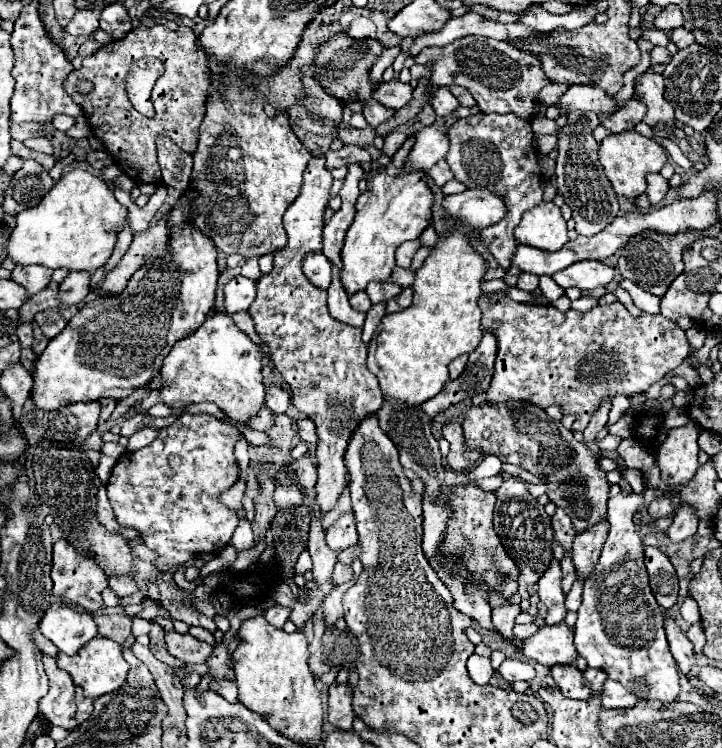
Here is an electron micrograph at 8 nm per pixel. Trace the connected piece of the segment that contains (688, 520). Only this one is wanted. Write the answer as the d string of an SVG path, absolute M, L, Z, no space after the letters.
M680 504L678 512L674 514L674 522L668 528L668 538L672 542L680 542L680 540L694 536L698 530L698 522L700 522L700 518L696 516L696 508L692 508L688 504Z

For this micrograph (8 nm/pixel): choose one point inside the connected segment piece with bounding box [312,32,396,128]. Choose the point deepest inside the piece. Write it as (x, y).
(342, 65)

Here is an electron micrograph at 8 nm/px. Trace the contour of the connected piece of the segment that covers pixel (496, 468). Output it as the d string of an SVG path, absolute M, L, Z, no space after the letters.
M488 454L484 460L480 460L476 464L476 468L470 472L470 478L486 478L486 476L494 476L502 470L502 460L498 456L492 456Z

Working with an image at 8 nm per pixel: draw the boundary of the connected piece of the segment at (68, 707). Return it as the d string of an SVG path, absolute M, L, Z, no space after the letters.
M44 654L44 670L50 678L50 692L40 700L40 712L54 726L62 726L66 730L76 728L78 724L74 722L76 704L72 678L68 676L68 672L60 670L56 666L56 660L48 654Z

